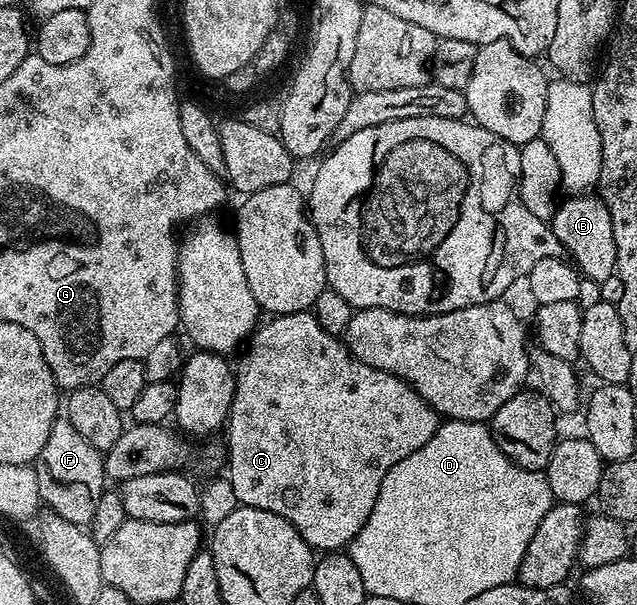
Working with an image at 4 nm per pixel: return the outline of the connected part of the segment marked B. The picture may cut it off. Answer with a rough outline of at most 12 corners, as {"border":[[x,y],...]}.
{"border":[[576,193],[557,206],[550,235],[595,283],[616,274],[604,200]]}

